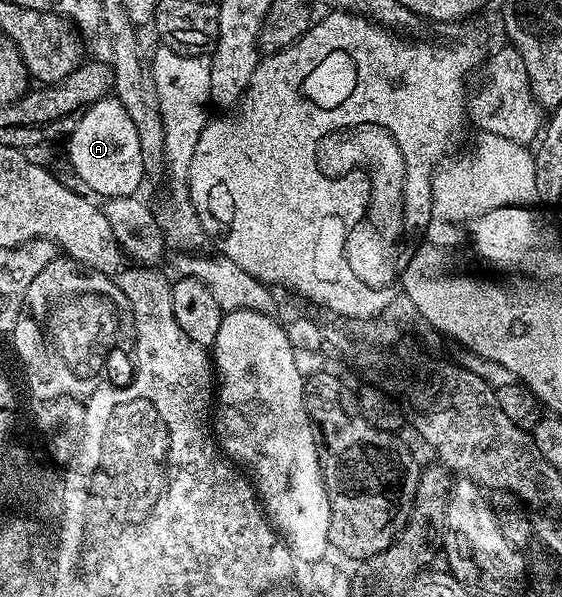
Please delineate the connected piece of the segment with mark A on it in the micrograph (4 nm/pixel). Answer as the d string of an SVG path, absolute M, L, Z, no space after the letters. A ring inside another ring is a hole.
M113 95L93 103L93 107L89 107L85 115L81 115L81 123L77 123L71 136L66 138L65 157L71 169L96 198L134 197L140 192L139 184L144 184L145 181L141 143L137 139L133 119L129 119L125 107L121 107L121 103Z

